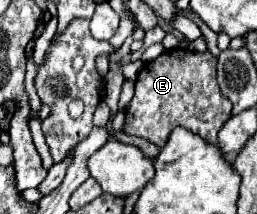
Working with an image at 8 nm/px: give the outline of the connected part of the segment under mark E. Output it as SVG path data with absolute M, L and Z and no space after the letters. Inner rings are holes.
M184 48L168 50L158 60L144 64L136 78L136 92L126 108L124 134L146 138L148 142L162 148L168 134L176 126L198 134L210 144L216 144L218 130L230 118L232 104L222 96L216 84L216 58L206 52L190 52Z

